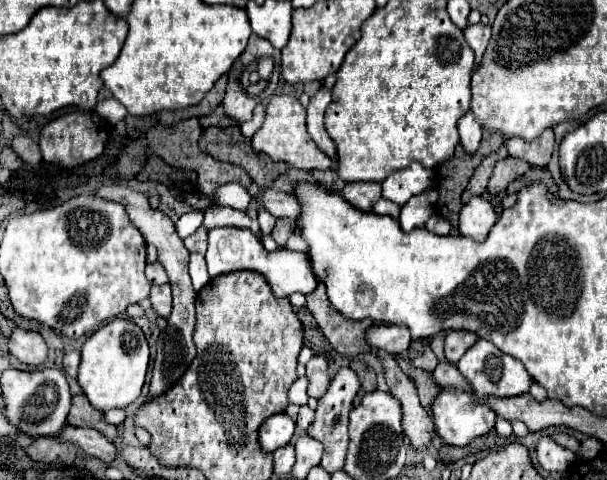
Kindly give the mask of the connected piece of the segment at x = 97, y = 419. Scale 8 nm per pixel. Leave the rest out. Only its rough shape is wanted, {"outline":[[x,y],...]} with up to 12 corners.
{"outline":[[86,394],[72,396],[68,424],[96,428],[110,442],[118,428],[106,424]]}

